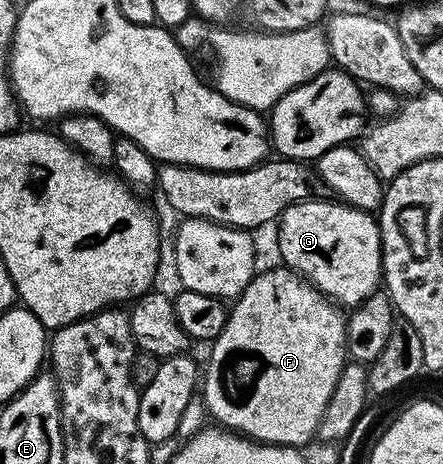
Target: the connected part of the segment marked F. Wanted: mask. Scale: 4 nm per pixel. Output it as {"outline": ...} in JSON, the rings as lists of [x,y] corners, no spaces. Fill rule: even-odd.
{"outline":[[[276,266],[277,268],[269,268],[258,271],[254,275],[245,291],[236,297],[235,303],[232,305],[229,313],[229,321],[225,323],[223,334],[219,334],[212,341],[213,353],[209,356],[209,369],[203,372],[203,388],[205,384],[205,405],[204,411],[210,417],[213,416],[218,425],[223,428],[230,429],[242,436],[248,436],[251,440],[256,440],[263,444],[284,444],[286,446],[302,446],[309,439],[317,436],[317,427],[321,421],[323,410],[327,410],[327,402],[331,402],[331,394],[335,394],[335,382],[339,382],[339,376],[347,363],[345,329],[346,317],[341,317],[342,309],[338,307],[334,301],[328,296],[313,287],[303,276],[297,275],[291,268],[284,266]]]}

